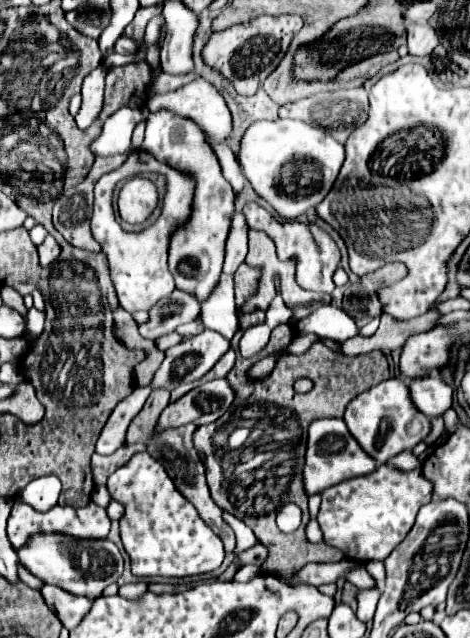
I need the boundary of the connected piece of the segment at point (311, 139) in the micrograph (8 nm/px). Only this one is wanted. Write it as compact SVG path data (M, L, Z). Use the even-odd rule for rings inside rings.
M259 120L253 122L239 144L237 152L237 162L253 186L253 190L271 204L271 208L277 212L281 220L295 220L297 216L305 214L309 208L315 208L325 194L331 190L339 168L345 160L345 150L343 144L339 144L335 138L331 138L323 128L311 126L299 120ZM299 158L309 158L321 172L321 176L309 176L309 192L287 192L281 188L283 182L283 166L289 164L291 160Z

